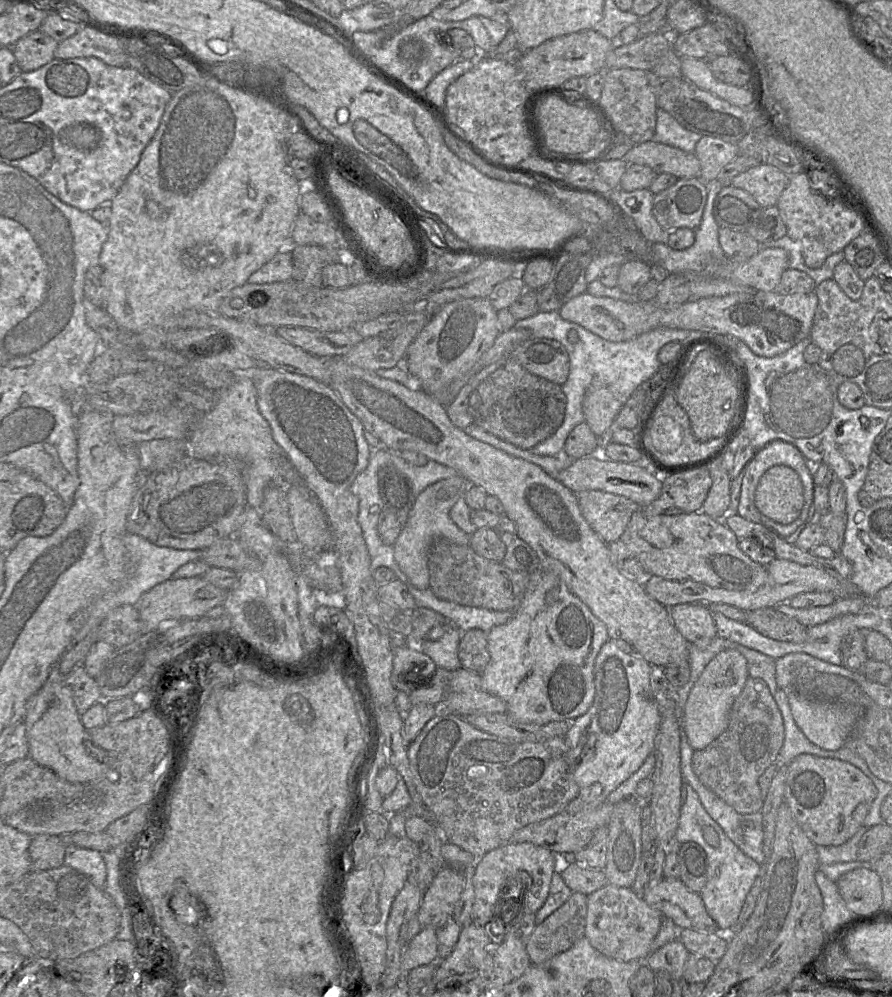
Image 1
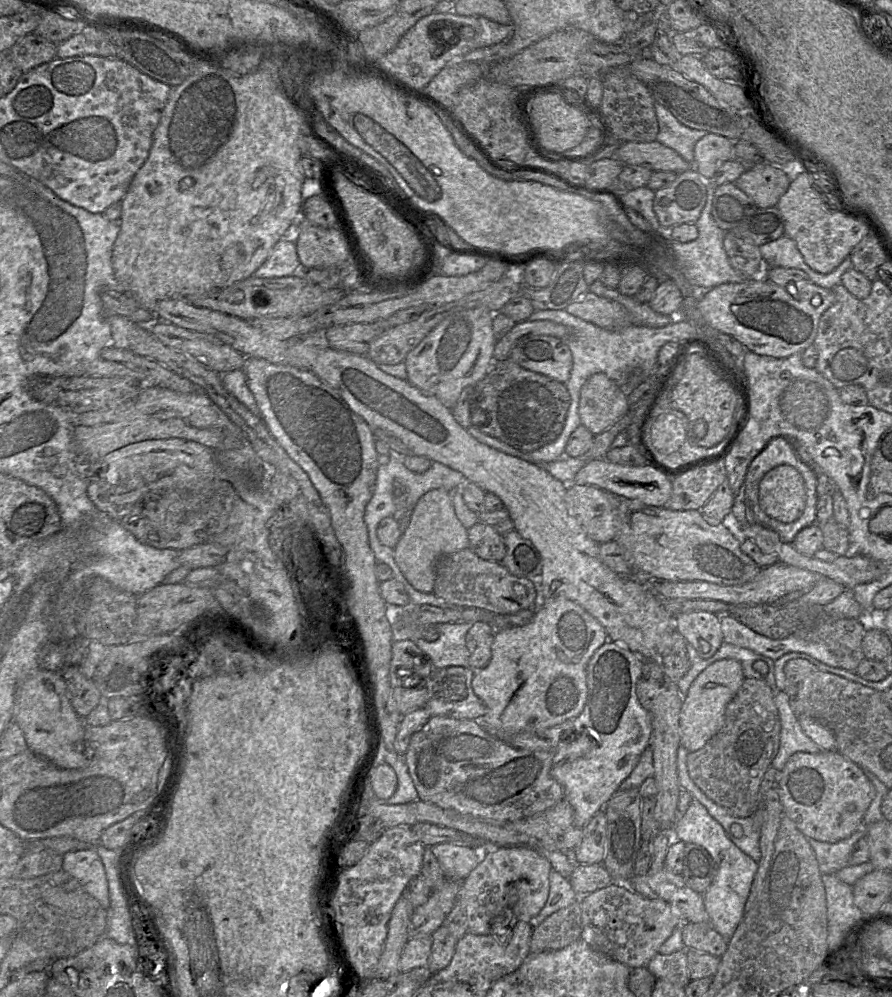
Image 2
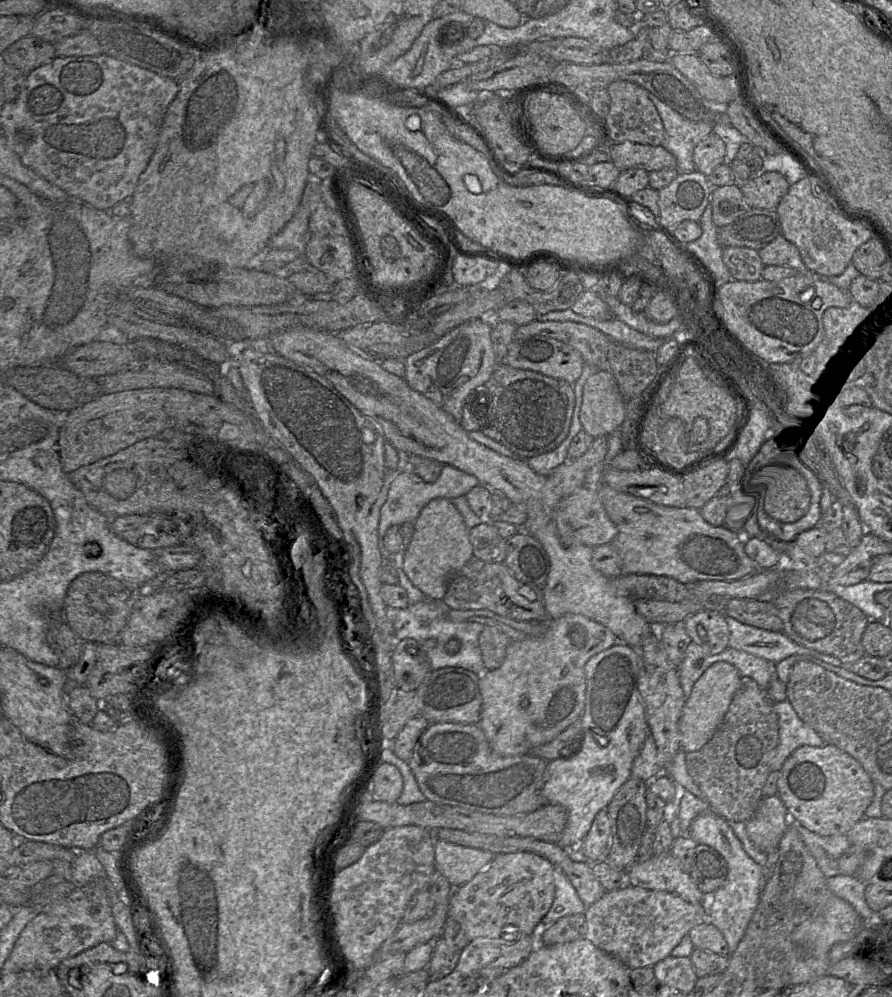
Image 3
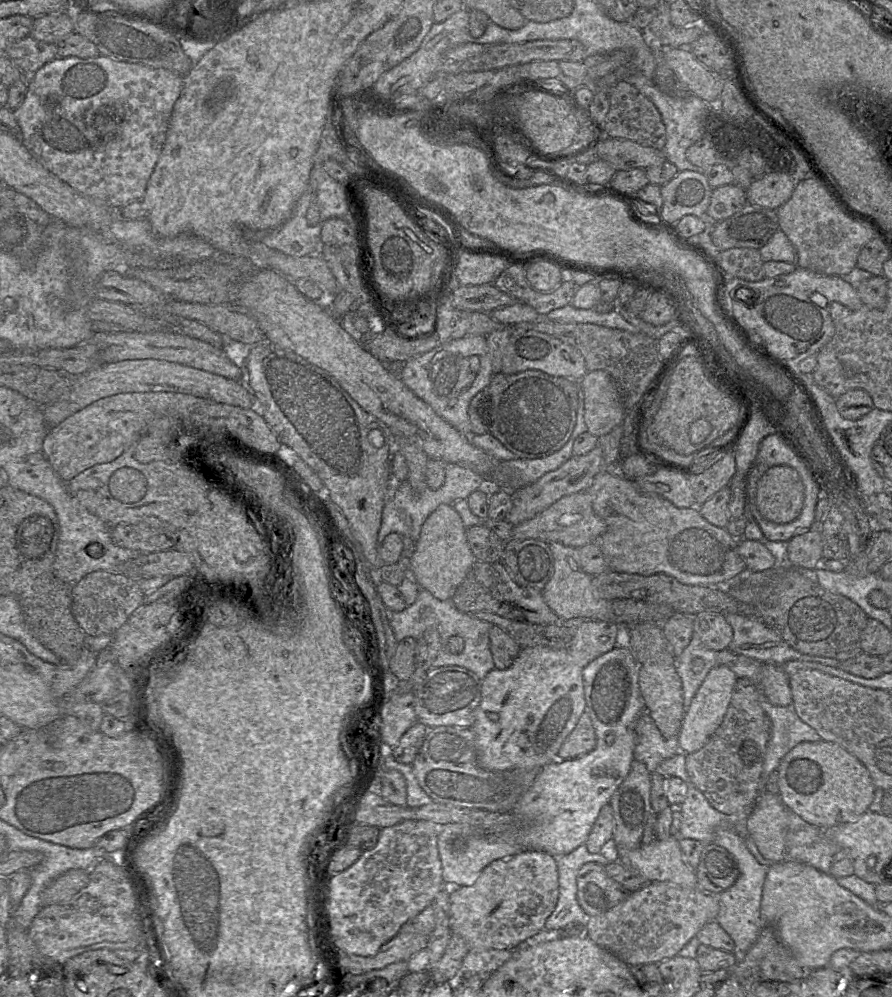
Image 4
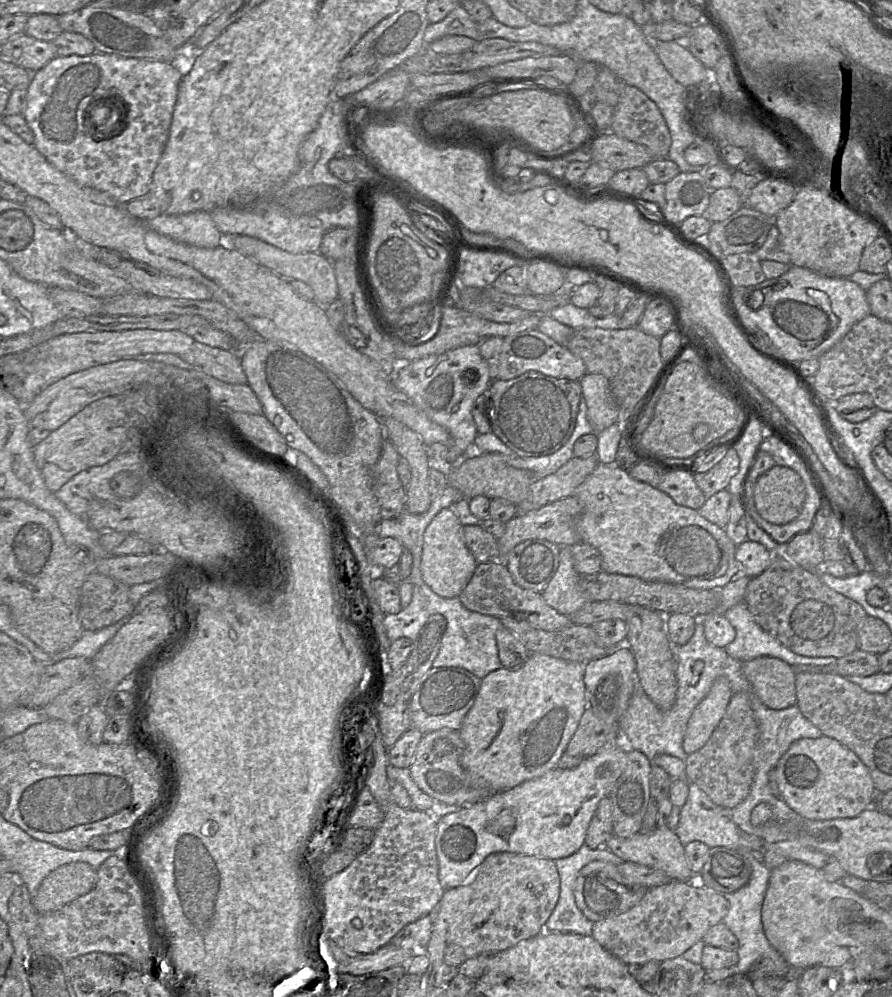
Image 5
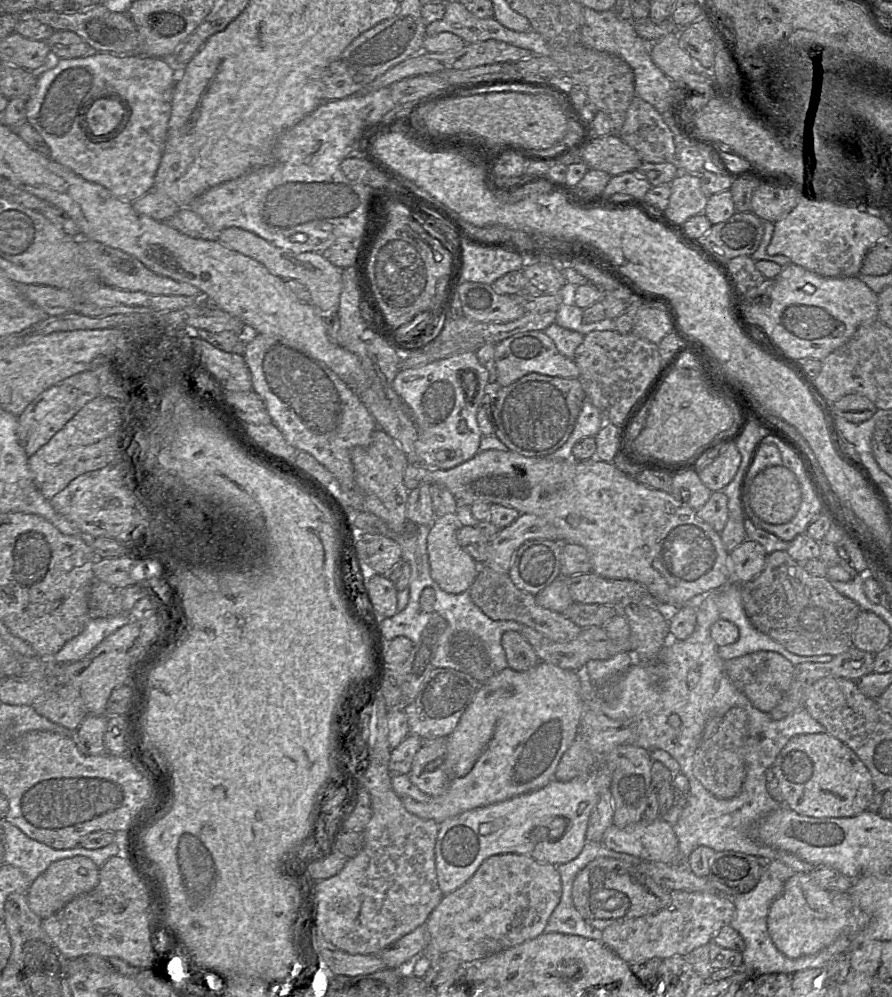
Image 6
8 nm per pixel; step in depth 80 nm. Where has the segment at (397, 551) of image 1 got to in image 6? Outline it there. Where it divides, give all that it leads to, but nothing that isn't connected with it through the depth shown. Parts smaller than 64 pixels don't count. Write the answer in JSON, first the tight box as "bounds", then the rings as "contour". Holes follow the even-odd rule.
{"bounds":[427,514,480,594],"contour":[[[456,514],[436,517],[427,536],[427,552],[431,578],[446,593],[460,594],[473,584],[480,565],[465,552],[457,541],[458,523]]]}

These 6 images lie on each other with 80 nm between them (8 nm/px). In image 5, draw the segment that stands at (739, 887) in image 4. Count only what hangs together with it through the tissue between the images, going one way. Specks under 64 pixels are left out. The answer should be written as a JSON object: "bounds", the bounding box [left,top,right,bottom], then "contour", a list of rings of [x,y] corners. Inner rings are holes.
{"bounds":[723,850,779,980],"contour":[[[736,850],[743,854],[750,862],[752,872],[746,885],[731,894],[724,894],[729,901],[729,910],[723,918],[724,923],[737,937],[739,961],[736,964],[738,979],[744,980],[756,963],[763,957],[776,957],[779,953],[772,947],[764,935],[761,923],[761,910],[767,891],[771,870],[753,857],[751,850]]]}

